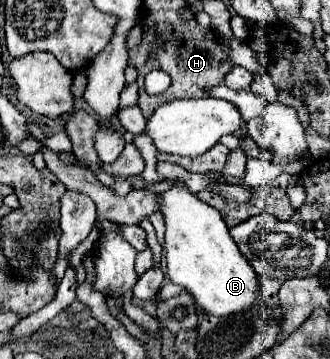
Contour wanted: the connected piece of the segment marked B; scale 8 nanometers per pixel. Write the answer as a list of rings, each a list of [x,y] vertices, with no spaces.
[[[173,182],[169,190],[157,196],[159,212],[165,220],[165,258],[169,280],[189,290],[207,314],[235,314],[235,310],[247,310],[247,306],[259,302],[259,278],[239,252],[219,210],[201,202],[181,182]]]

